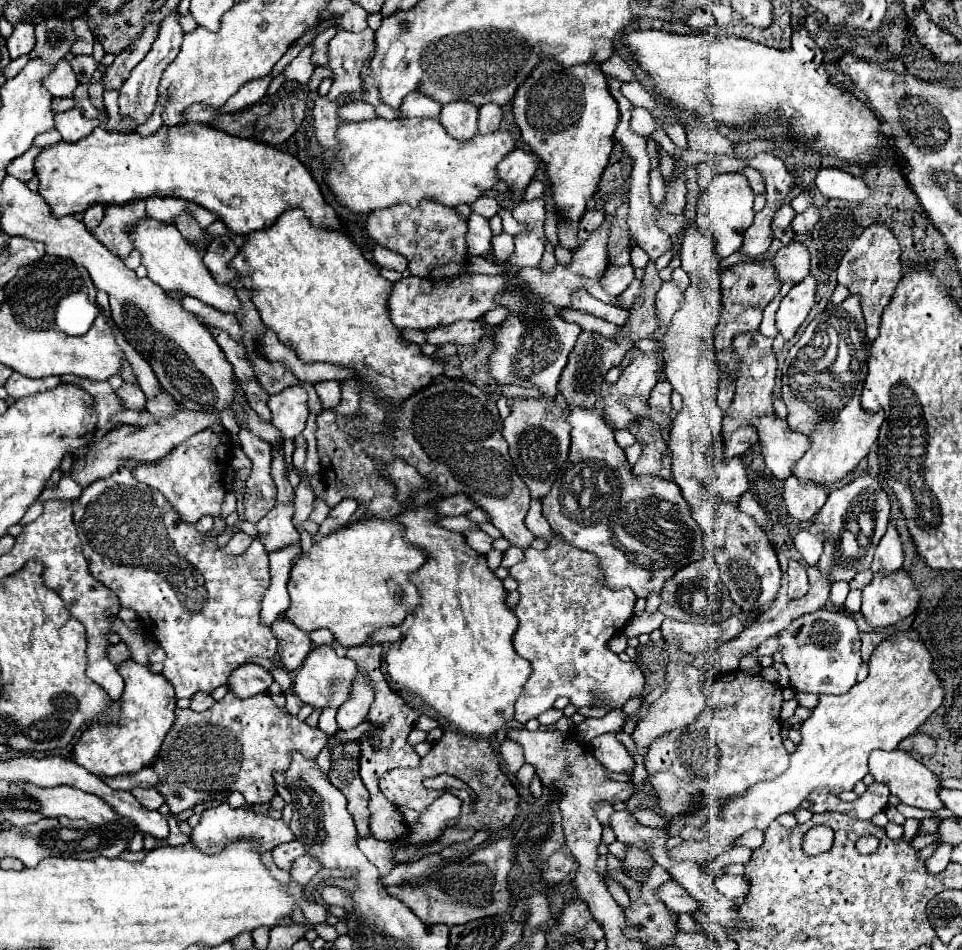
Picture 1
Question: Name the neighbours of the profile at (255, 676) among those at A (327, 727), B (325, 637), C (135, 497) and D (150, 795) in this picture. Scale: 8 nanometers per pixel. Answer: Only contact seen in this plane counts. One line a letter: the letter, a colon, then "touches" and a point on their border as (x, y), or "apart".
A: apart
B: apart
C: touches (234, 670)
D: apart

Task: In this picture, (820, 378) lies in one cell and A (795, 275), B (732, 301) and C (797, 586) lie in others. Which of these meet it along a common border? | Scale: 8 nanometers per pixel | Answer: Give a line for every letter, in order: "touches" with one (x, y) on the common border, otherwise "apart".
A: apart
B: apart
C: apart

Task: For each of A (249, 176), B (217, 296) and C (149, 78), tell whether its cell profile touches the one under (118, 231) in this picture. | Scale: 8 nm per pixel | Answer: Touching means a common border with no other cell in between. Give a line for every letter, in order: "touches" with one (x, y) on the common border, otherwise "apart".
A: touches (126, 203)
B: touches (129, 231)
C: apart

